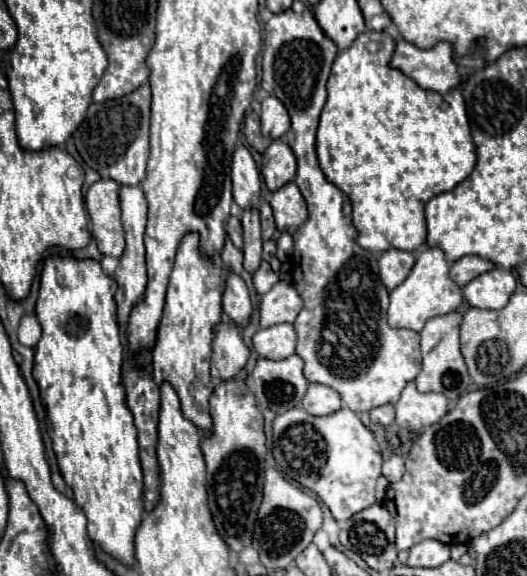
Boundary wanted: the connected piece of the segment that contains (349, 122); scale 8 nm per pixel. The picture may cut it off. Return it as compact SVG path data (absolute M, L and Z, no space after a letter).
M363 32L361 36L357 36L357 40L351 44L351 48L343 50L331 68L331 76L327 80L327 102L325 108L321 112L321 122L319 122L319 130L317 130L317 158L321 164L321 170L325 174L325 178L335 184L339 190L343 190L353 206L353 226L357 228L357 244L361 244L361 248L381 254L389 248L399 248L399 250L417 250L419 246L425 244L425 236L427 236L427 226L425 226L425 214L423 202L429 202L433 196L441 194L441 192L449 192L453 190L461 180L465 180L469 176L469 172L473 172L475 168L475 144L471 140L471 132L469 132L469 120L467 120L467 112L465 112L465 100L461 96L461 92L449 92L447 96L441 96L437 92L431 90L423 90L419 88L409 76L405 76L401 70L391 68L391 56L395 52L397 42L385 34L385 32Z

